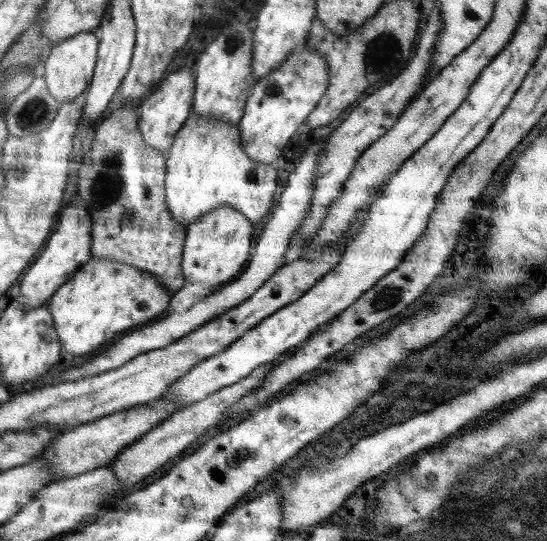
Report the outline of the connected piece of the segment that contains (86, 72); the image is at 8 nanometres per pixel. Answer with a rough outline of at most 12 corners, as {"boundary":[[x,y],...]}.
{"boundary":[[94,32],[54,45],[40,73],[59,104],[88,89],[98,61]]}

